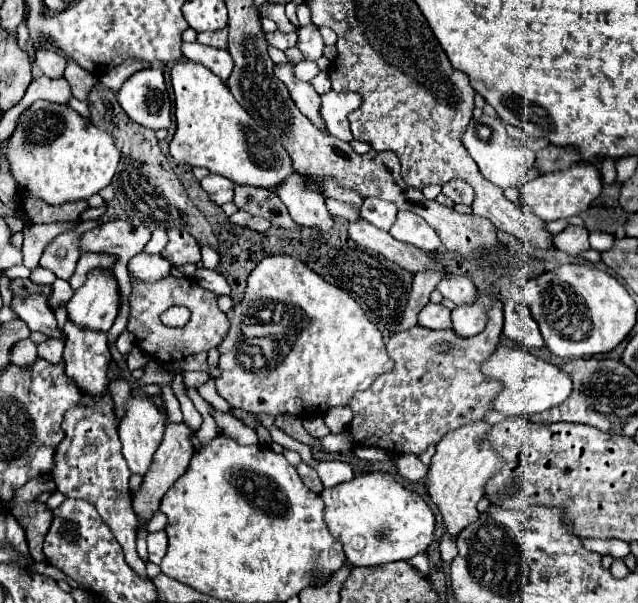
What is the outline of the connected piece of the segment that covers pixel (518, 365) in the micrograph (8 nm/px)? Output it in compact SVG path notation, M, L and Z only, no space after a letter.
M503 347L491 355L487 363L483 363L481 371L487 377L499 379L503 383L503 391L493 401L493 409L501 411L503 415L527 415L527 413L543 413L551 407L561 405L573 393L571 375L559 369L553 363L547 363L525 349L519 347Z

